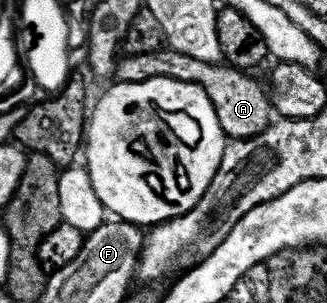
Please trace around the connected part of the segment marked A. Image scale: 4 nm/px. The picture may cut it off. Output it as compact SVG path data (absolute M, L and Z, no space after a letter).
M172 51L174 79L197 84L210 98L216 111L216 117L225 137L233 140L250 140L259 136L271 127L274 121L274 109L269 93L255 80L255 75L247 71L233 68L227 62L202 62L198 58L190 58L190 54Z

